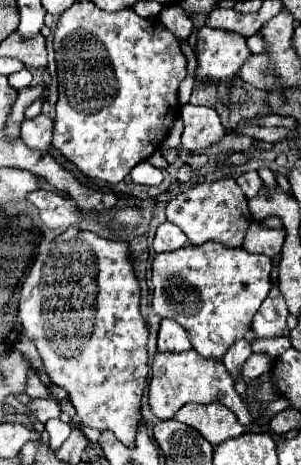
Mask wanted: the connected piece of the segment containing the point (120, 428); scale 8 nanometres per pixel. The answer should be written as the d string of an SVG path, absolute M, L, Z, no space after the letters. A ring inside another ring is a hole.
M67 229L37 255L19 299L23 333L37 345L53 383L67 389L81 423L99 431L111 431L127 447L135 447L135 433L141 425L141 397L149 377L149 333L139 313L139 291L125 243L115 243L91 231Z

